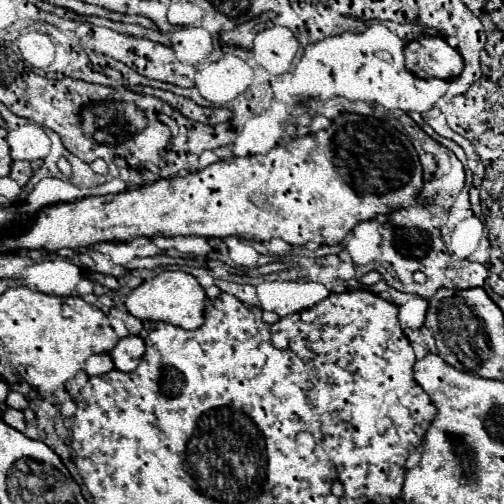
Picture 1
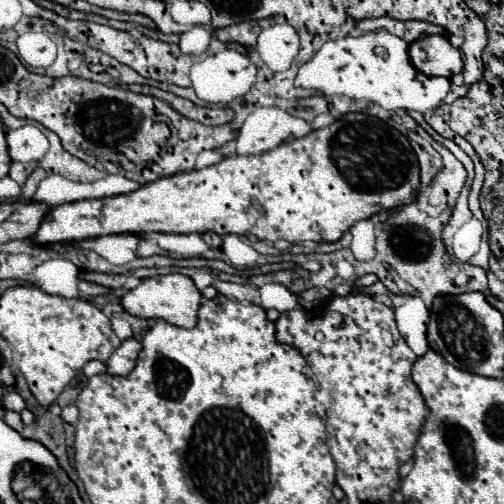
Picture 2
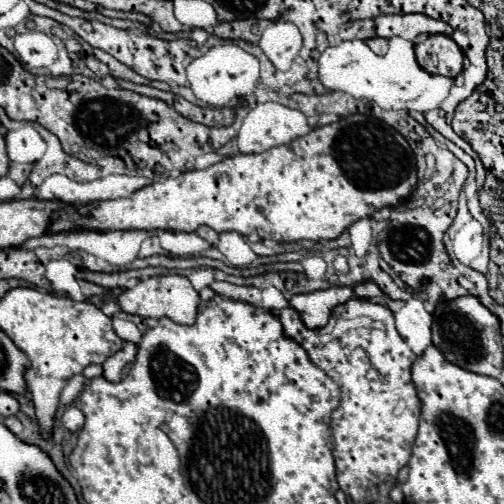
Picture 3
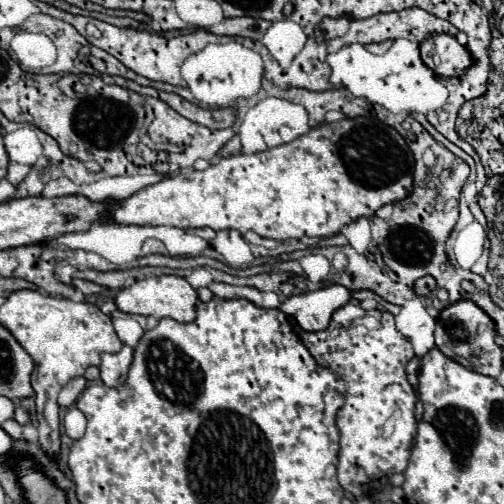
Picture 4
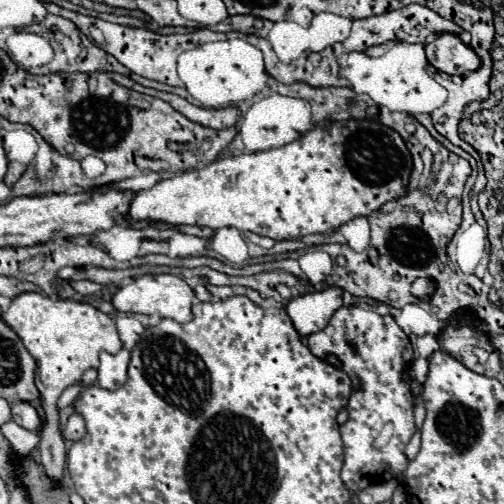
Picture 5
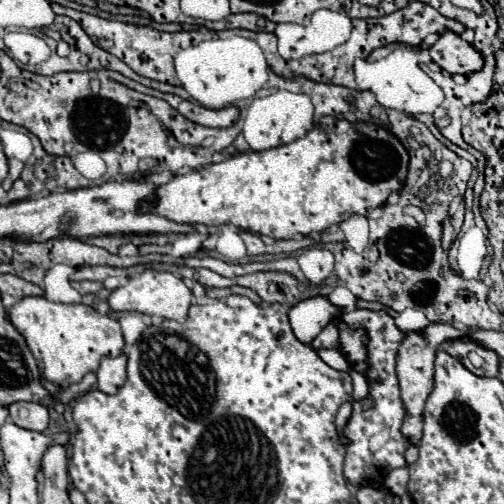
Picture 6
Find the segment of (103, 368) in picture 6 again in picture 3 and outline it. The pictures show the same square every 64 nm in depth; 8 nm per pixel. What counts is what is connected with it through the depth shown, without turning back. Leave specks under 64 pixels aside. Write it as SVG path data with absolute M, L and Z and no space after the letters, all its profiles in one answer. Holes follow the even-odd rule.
M126 342L126 344L122 346L122 350L118 350L118 352L112 354L112 356L108 356L106 362L102 364L102 368L104 368L104 374L102 374L102 376L104 376L108 382L120 382L120 380L124 380L124 376L128 376L130 368L132 368L132 364L134 364L136 348L138 348L136 344Z

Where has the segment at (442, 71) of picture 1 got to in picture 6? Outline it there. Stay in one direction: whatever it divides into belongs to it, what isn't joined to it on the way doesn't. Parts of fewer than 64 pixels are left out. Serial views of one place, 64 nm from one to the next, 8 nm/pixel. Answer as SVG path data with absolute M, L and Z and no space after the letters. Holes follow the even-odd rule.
M444 32L440 40L430 48L432 60L446 72L472 74L484 66L482 54L454 32Z

